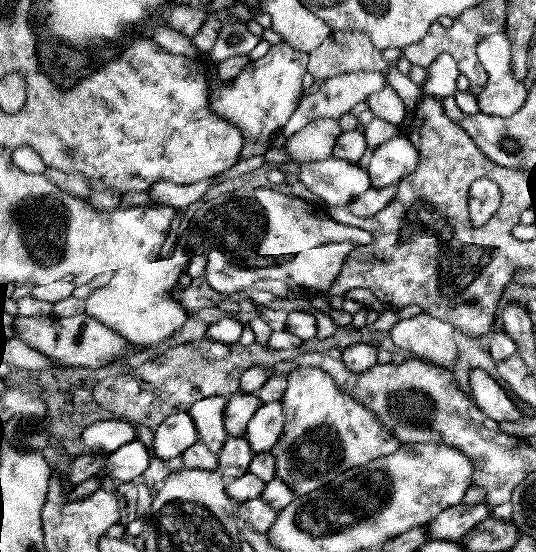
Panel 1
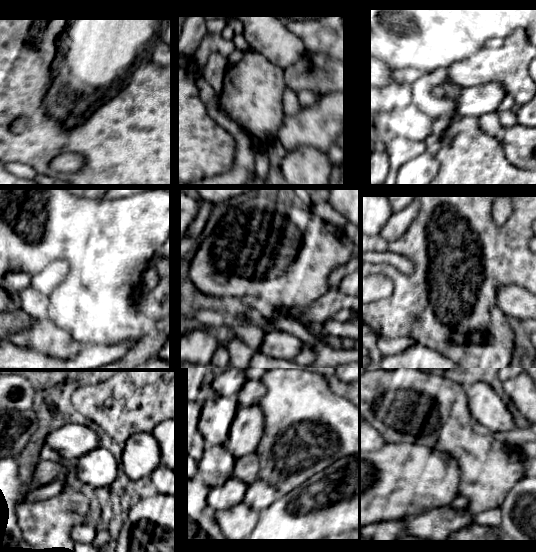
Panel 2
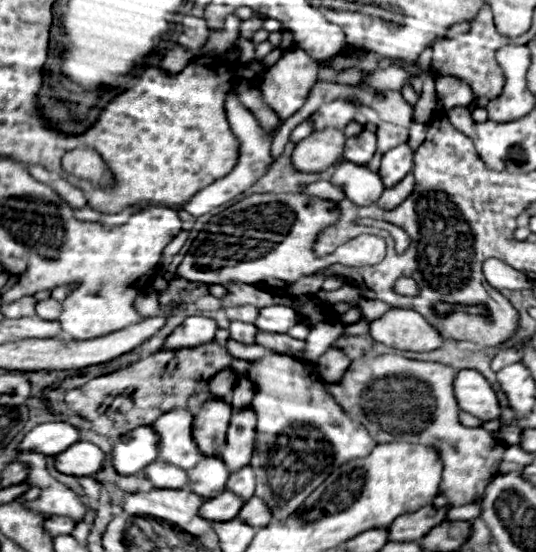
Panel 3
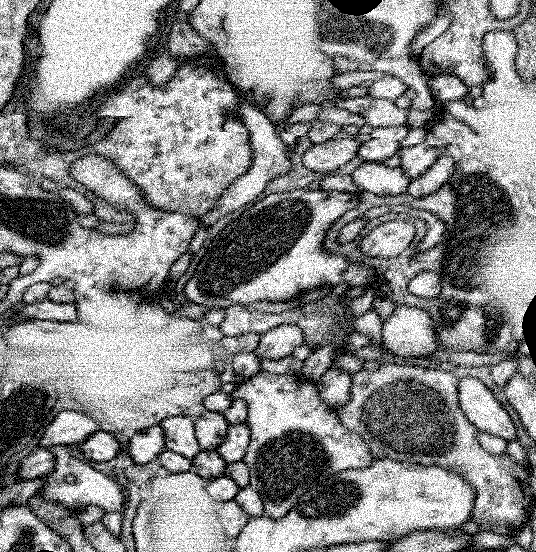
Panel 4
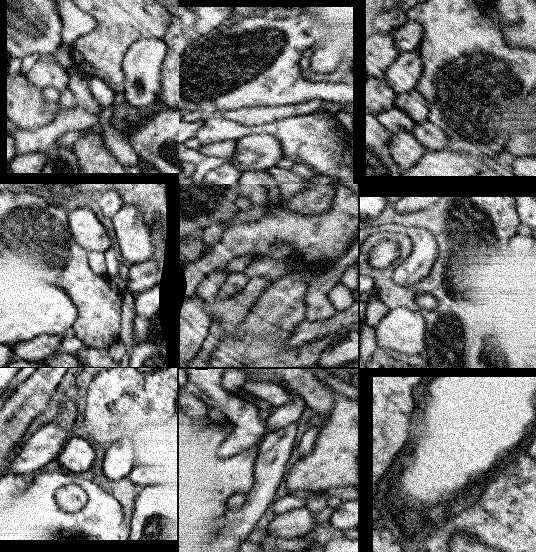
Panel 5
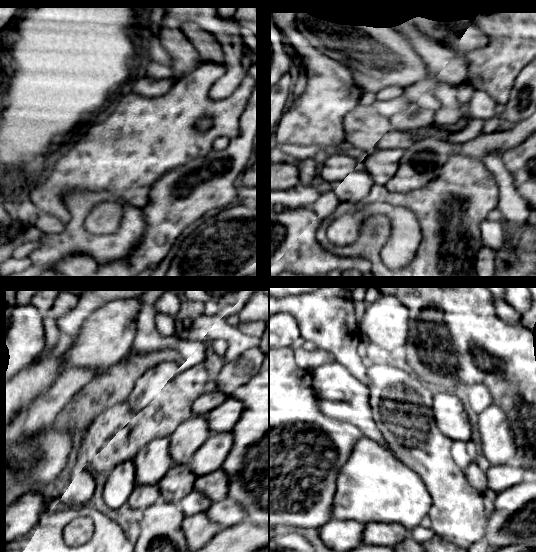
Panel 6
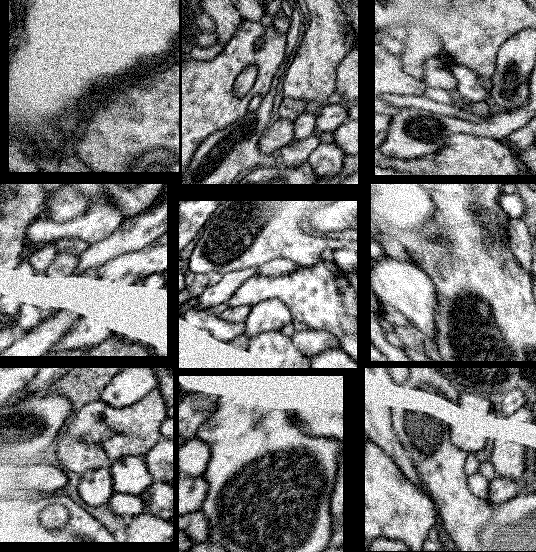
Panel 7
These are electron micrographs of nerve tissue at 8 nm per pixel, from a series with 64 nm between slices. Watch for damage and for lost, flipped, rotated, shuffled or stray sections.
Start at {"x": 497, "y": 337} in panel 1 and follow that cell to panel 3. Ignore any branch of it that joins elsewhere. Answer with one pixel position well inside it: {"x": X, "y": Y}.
{"x": 508, "y": 356}

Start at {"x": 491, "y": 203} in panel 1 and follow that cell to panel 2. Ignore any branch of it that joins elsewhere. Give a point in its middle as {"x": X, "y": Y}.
{"x": 502, "y": 208}

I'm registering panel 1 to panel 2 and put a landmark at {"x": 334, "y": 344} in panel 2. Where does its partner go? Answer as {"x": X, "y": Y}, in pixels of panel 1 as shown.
{"x": 347, "y": 319}

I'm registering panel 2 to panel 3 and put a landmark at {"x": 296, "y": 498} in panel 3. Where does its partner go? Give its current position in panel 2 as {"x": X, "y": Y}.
{"x": 299, "y": 482}

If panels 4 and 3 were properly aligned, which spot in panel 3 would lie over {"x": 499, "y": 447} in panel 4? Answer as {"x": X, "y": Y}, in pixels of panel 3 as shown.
{"x": 474, "y": 427}

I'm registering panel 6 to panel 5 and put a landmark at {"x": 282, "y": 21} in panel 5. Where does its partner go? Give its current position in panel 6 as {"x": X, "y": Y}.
{"x": 283, "y": 214}

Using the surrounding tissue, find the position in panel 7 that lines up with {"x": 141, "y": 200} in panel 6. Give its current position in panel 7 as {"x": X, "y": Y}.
{"x": 187, "y": 169}

